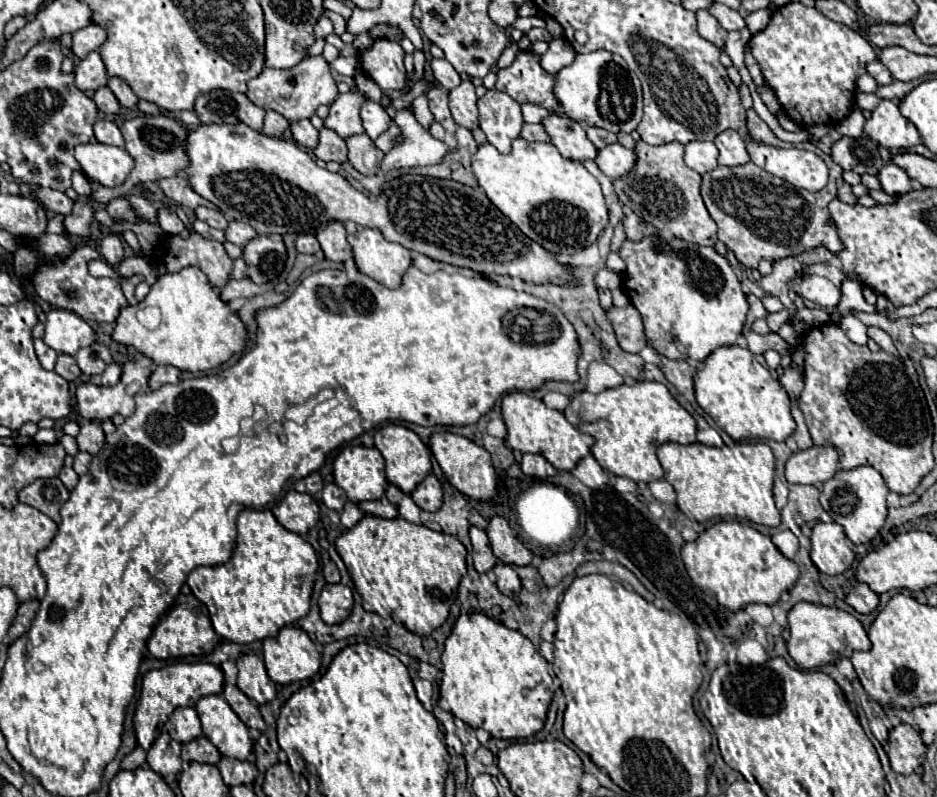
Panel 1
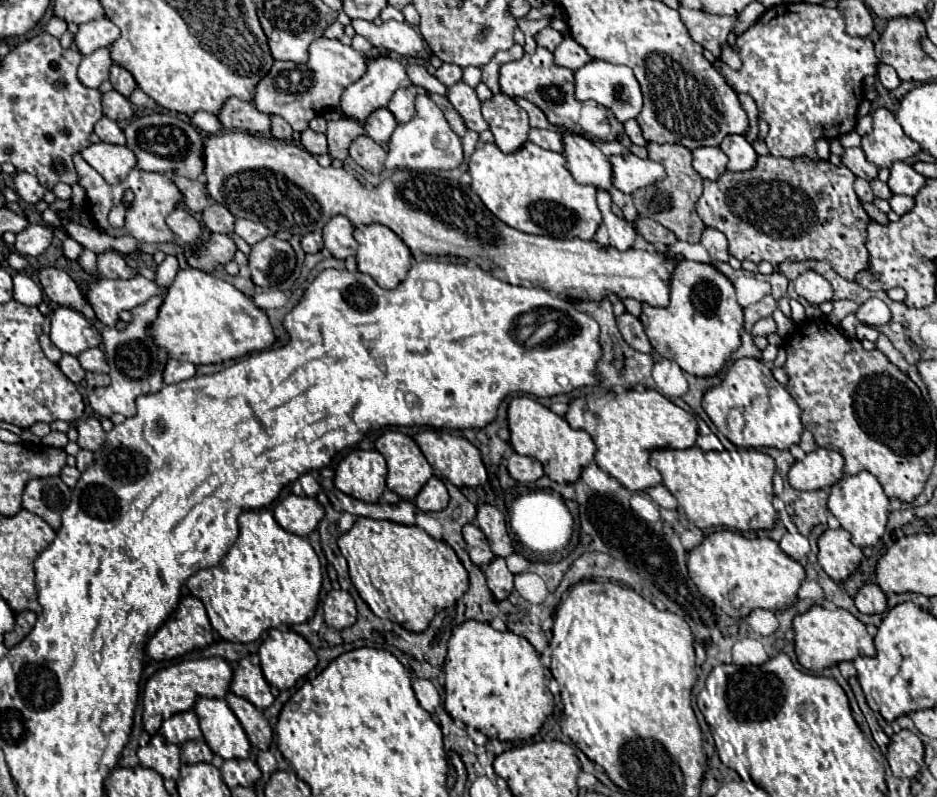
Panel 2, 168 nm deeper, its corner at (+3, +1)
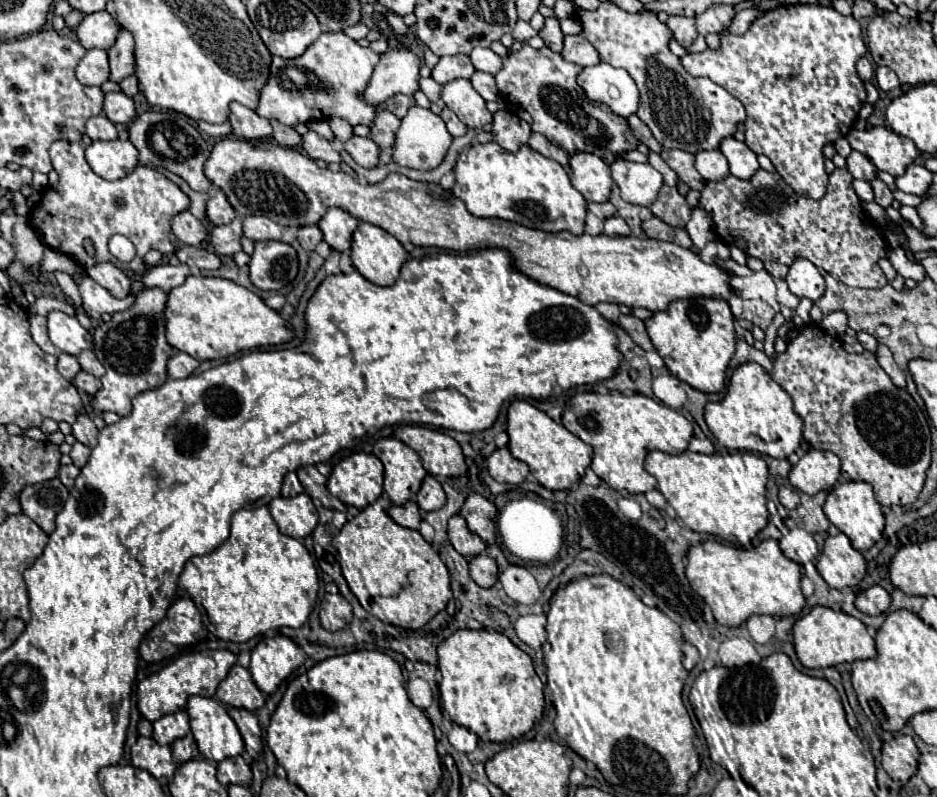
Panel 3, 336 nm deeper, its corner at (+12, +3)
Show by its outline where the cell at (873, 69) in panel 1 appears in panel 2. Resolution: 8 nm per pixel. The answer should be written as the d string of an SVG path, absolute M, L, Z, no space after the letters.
M879 65L879 69L877 69L877 77L879 77L879 81L883 83L883 87L887 87L889 91L893 91L893 89L897 89L899 85L901 85L901 79L897 77L897 73L895 73L895 69L893 67L889 67L889 65Z

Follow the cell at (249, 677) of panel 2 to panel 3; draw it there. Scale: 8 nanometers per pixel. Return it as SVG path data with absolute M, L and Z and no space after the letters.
M232 665L228 677L218 685L218 699L226 707L258 711L266 703L266 695L256 687L252 675L242 665Z

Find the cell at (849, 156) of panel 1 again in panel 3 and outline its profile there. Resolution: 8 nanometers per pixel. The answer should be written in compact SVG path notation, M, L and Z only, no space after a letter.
M852 151L848 157L846 157L846 169L850 171L850 175L854 179L864 179L864 181L872 181L876 177L876 167L862 155L862 153L856 153Z

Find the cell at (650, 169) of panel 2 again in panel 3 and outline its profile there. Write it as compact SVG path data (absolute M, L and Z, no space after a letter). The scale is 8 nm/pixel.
M616 159L612 165L612 179L620 189L620 197L628 203L648 207L662 187L662 175L650 163L632 163Z

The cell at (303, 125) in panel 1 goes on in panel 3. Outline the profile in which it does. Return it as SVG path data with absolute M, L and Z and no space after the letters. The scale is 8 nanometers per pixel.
M308 131L306 135L302 135L302 149L306 151L306 155L310 155L312 159L322 159L326 163L340 163L340 155L338 151L330 145L328 139L320 137L314 131Z

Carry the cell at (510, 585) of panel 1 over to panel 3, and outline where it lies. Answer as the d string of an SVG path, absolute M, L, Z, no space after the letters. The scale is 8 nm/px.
M476 555L470 559L470 577L480 585L480 587L494 587L498 581L498 565L492 557L488 555Z

